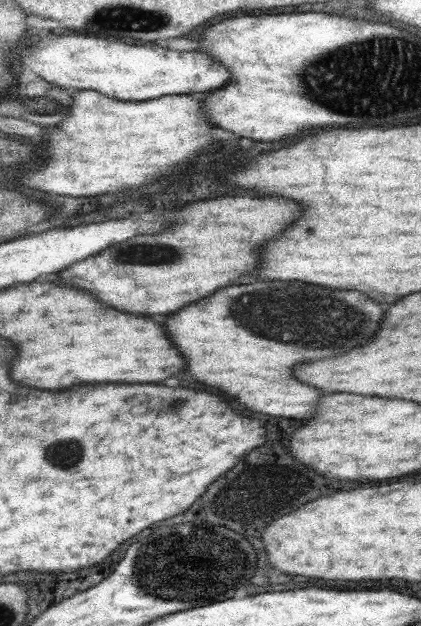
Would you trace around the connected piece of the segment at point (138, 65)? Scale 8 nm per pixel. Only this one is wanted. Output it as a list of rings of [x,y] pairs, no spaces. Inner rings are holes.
[[[63,36],[23,56],[23,66],[52,85],[72,91],[97,91],[111,99],[137,102],[165,95],[193,95],[225,86],[229,71],[203,52],[175,52],[153,44],[125,44],[89,36]]]

